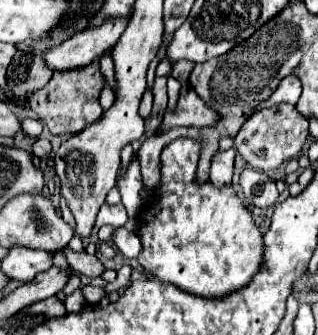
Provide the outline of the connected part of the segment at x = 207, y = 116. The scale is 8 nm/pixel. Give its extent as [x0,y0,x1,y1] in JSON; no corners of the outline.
[160,85,216,133]

